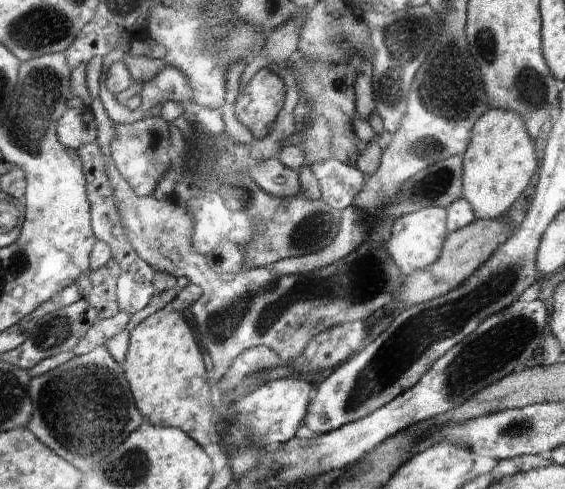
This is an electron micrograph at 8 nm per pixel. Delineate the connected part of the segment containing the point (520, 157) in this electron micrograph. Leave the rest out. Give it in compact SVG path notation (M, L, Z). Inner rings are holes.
M490 108L487 114L483 114L474 126L474 137L471 138L470 148L462 156L465 160L462 196L471 203L477 219L497 219L497 216L505 214L513 206L513 202L521 196L521 192L527 188L533 174L537 172L535 148L529 136L525 136L525 127L523 119L516 112L493 108Z

